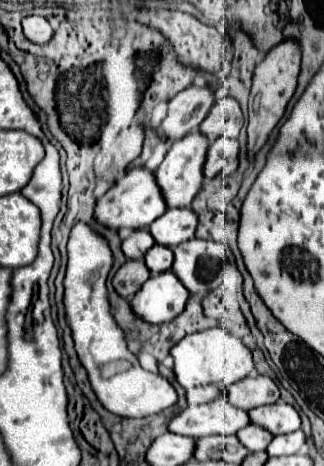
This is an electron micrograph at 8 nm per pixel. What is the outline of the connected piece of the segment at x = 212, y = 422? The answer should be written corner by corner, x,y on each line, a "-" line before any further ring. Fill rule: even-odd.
218,397
210,403
180,411
168,423
168,431
200,439
206,435
236,435
248,423
246,411
230,405
224,397

